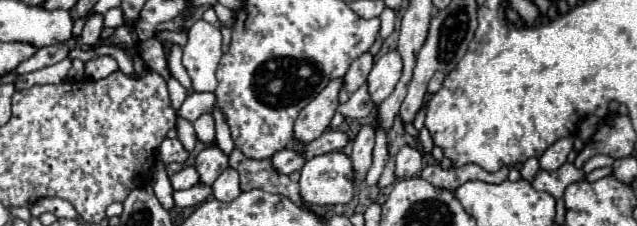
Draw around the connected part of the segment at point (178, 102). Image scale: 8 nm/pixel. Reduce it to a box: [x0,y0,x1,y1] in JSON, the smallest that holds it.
[167,75,187,109]

